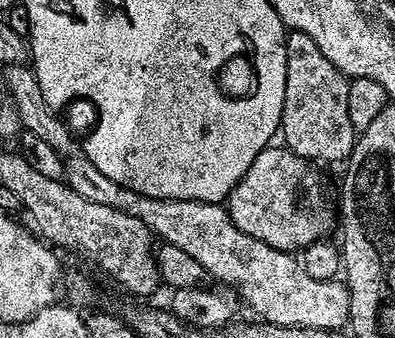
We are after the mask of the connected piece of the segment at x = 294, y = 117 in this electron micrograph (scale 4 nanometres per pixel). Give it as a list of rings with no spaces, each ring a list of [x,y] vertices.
[[[292,31],[287,34],[286,59],[286,97],[280,120],[283,144],[292,153],[309,158],[345,162],[358,136],[347,112],[349,78],[322,55],[314,39],[305,33]]]

